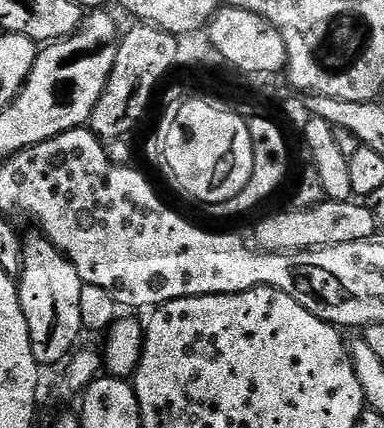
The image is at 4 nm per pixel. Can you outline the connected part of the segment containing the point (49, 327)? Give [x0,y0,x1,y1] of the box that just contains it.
[17,234,84,366]

